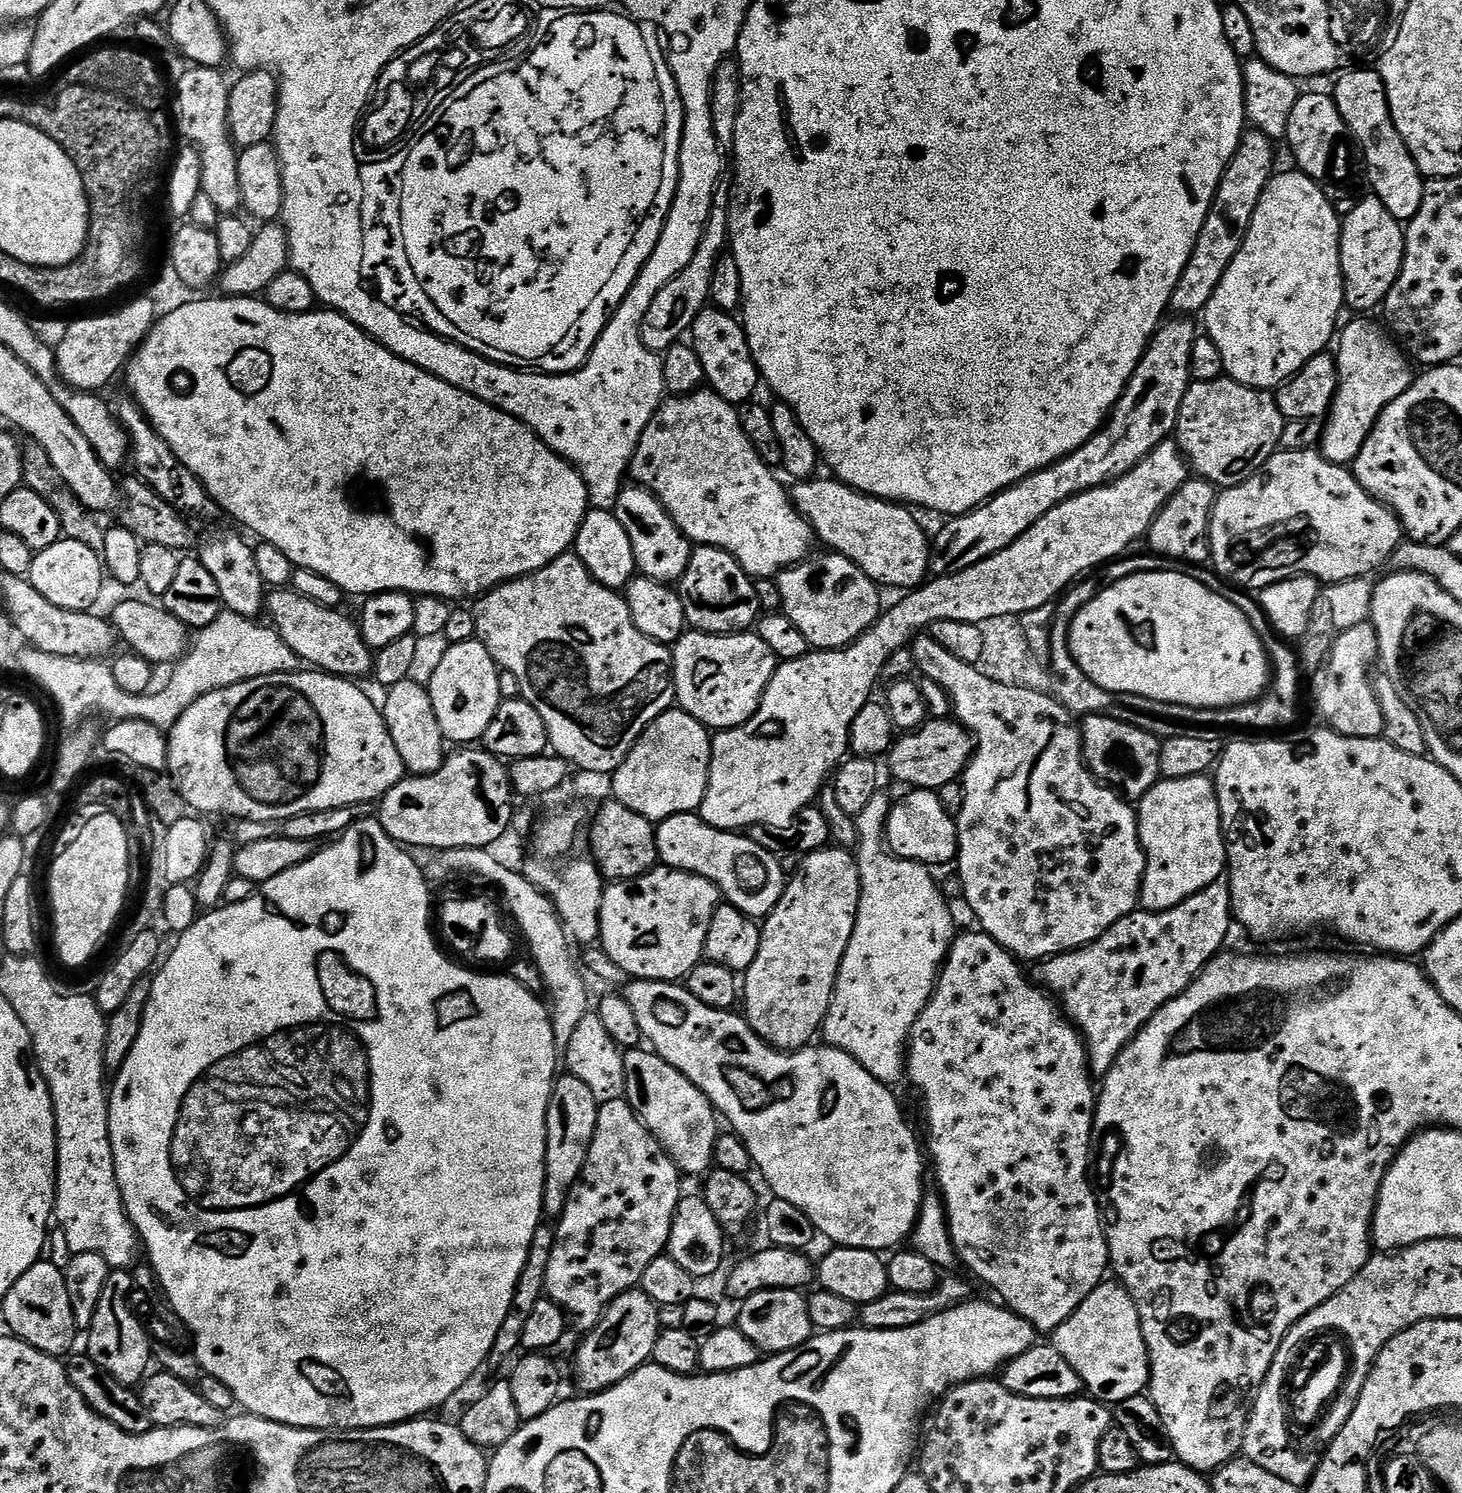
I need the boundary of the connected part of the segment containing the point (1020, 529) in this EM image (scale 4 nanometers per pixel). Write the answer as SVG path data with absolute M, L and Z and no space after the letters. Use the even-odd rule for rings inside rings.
M1171 318L1165 319L1152 335L1152 340L1148 344L1148 349L1138 362L1130 382L1124 387L1120 401L1112 409L1104 427L1098 429L1092 437L1086 441L1078 450L1074 450L1069 456L1062 457L1061 460L1051 464L1049 468L1044 468L1041 472L1030 474L1022 478L1014 486L1002 490L996 496L991 496L988 501L975 508L965 516L953 516L940 528L940 533L934 536L930 544L932 562L930 572L932 576L953 576L955 572L966 570L1010 546L1038 518L1050 514L1054 506L1058 506L1064 500L1072 496L1082 494L1091 488L1097 488L1103 484L1108 484L1112 480L1118 479L1122 474L1126 474L1138 461L1154 446L1158 446L1163 440L1169 439L1175 433L1178 414L1182 406L1182 398L1186 394L1188 385L1192 380L1190 374L1190 350L1194 350L1194 342L1198 335L1198 324L1192 318Z

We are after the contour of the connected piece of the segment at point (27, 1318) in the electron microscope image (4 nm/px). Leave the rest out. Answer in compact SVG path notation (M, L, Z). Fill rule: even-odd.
M48 1258L37 1260L34 1266L30 1266L30 1270L26 1270L26 1274L22 1274L22 1278L18 1278L18 1282L14 1282L2 1301L2 1308L4 1320L8 1323L7 1331L17 1340L25 1340L38 1351L57 1358L73 1351L72 1343L78 1336L78 1329L60 1264L51 1264Z

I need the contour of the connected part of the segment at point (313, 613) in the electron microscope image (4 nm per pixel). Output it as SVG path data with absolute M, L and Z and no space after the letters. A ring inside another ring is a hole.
M285 586L269 591L266 596L266 616L269 616L271 627L294 650L297 661L306 663L313 669L329 672L332 676L360 678L373 671L374 652L362 638L359 623L355 619L347 620L343 611L326 606L318 606L318 602L310 602L310 598L302 598L302 594L293 592Z

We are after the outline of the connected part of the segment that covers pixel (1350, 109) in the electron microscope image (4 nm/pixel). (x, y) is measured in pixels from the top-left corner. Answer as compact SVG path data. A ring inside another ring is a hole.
M1360 68L1357 72L1348 70L1336 84L1334 99L1346 126L1352 131L1352 138L1358 145L1359 155L1368 163L1367 187L1371 195L1376 196L1394 214L1394 218L1407 222L1418 214L1418 206L1422 206L1425 177L1421 176L1410 150L1406 150L1406 142L1402 142L1402 134L1392 121L1390 106L1386 98L1386 86L1382 82L1379 71Z

